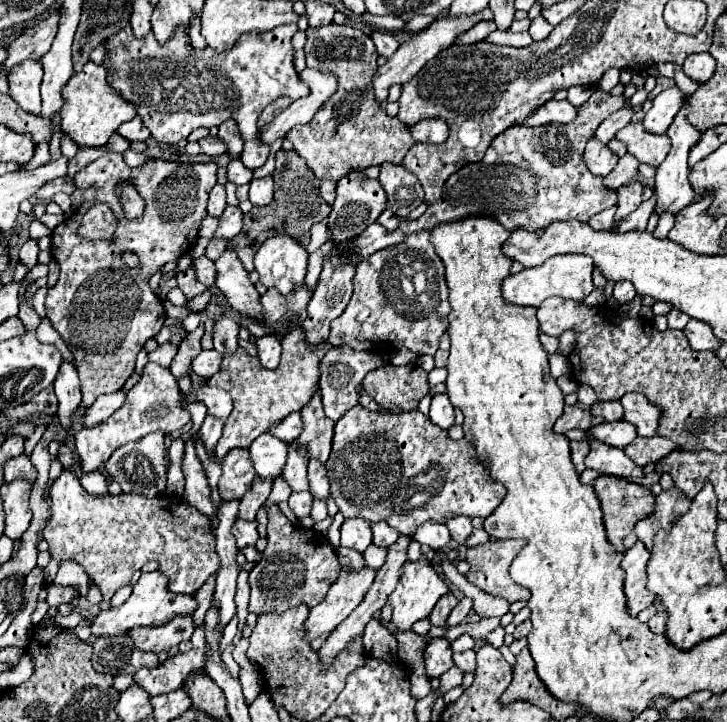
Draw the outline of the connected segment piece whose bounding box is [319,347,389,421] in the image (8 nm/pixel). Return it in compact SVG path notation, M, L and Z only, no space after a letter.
M331 347L331 351L327 351L327 357L321 359L319 371L321 371L321 379L319 379L319 387L321 387L321 395L323 395L323 407L325 407L325 415L333 421L339 421L351 407L359 405L359 385L363 381L363 377L373 371L379 369L387 363L387 357L381 357L375 351L353 351L351 347Z

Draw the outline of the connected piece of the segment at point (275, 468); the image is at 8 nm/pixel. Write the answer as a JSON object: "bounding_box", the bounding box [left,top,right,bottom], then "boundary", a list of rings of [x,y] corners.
{"bounding_box":[249,433,287,479],"boundary":[[[263,433],[261,437],[257,437],[249,447],[249,453],[259,477],[275,479],[283,473],[287,461],[287,443],[283,443],[275,435]]]}

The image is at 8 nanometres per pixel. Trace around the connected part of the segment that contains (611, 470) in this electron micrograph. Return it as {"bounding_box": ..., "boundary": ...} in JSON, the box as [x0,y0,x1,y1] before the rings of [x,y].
{"bounding_box":[585,435,643,481],"boundary":[[[587,435],[589,439],[589,455],[585,459],[585,465],[591,469],[597,469],[605,475],[613,475],[613,477],[625,477],[631,481],[639,481],[643,477],[643,469],[633,463],[623,449],[599,443],[593,435]]]}

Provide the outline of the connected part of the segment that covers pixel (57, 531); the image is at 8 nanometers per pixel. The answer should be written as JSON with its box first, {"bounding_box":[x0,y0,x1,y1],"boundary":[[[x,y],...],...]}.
{"bounding_box":[41,471,221,601],"boundary":[[[69,471],[61,473],[49,495],[51,517],[41,531],[51,553],[51,563],[43,569],[45,583],[55,579],[61,561],[73,559],[101,589],[103,599],[109,601],[117,589],[129,585],[137,569],[147,561],[159,561],[159,569],[169,577],[169,591],[195,595],[221,567],[207,519],[195,507],[183,503],[183,499],[173,503],[169,497],[147,499],[135,493],[121,493],[119,497],[109,493],[91,495]]]}

